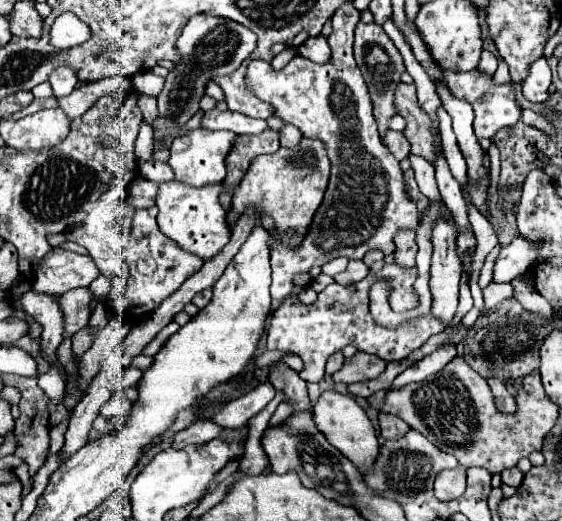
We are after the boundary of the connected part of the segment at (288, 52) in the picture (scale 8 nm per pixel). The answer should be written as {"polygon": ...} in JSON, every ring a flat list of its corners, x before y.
{"polygon":[[287,47,285,51,281,51,281,53,277,53,275,57,273,57,273,61,271,61,271,65,275,67,275,69,279,69,279,67,285,67,291,59,293,59,293,55,295,55,297,51,295,49,291,49,291,47]]}

